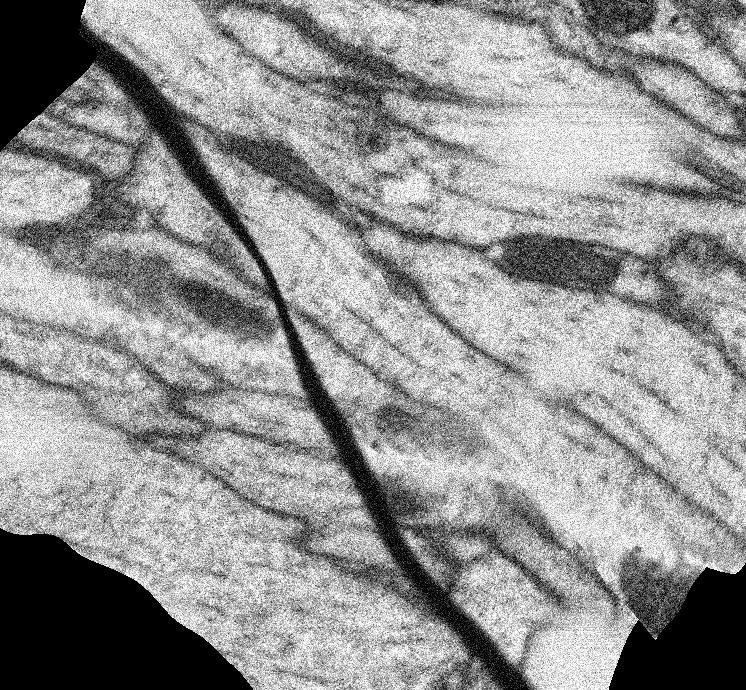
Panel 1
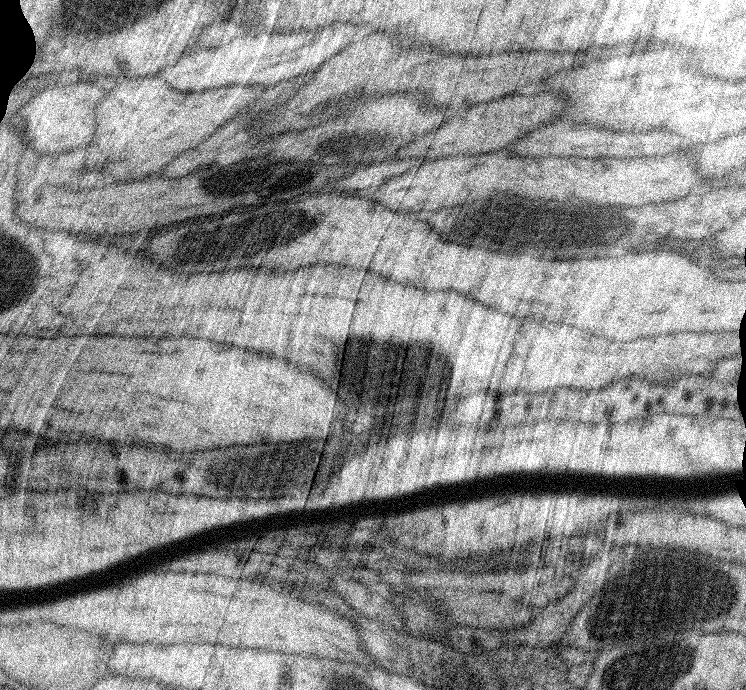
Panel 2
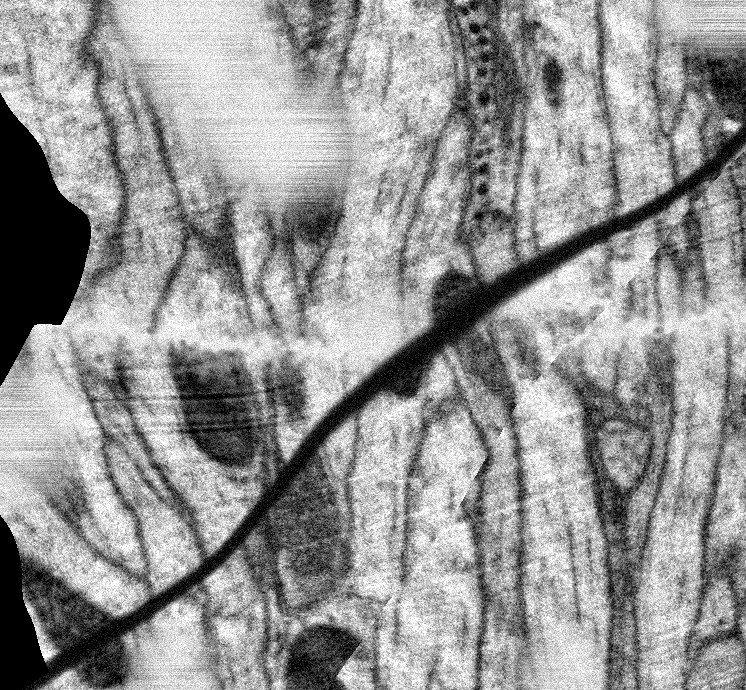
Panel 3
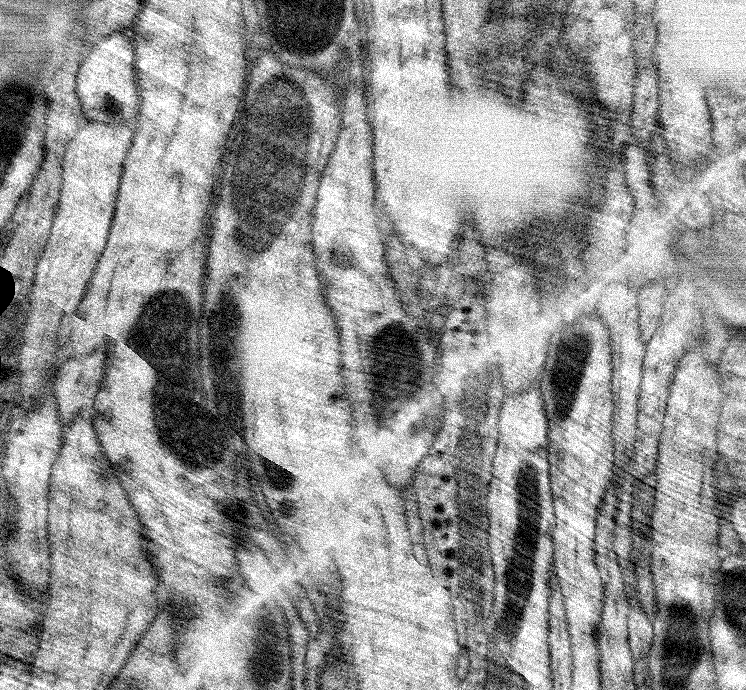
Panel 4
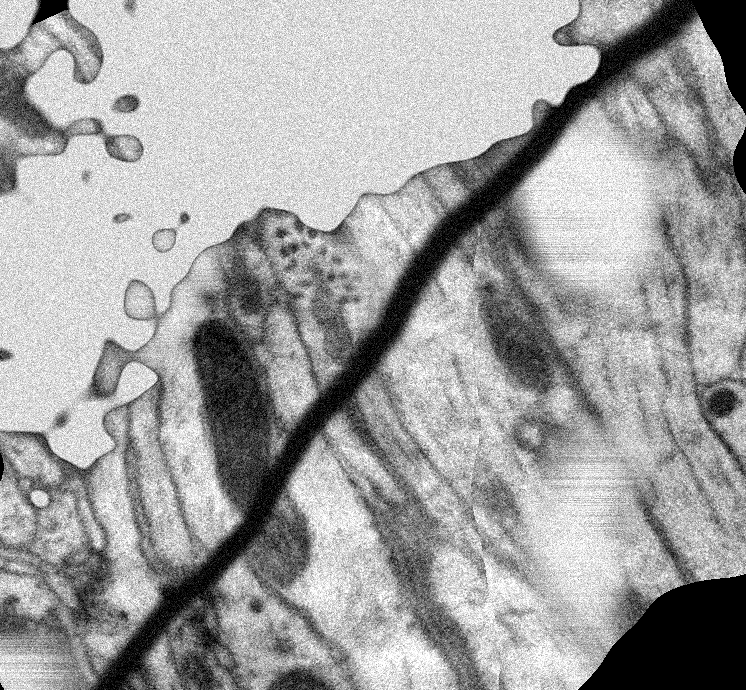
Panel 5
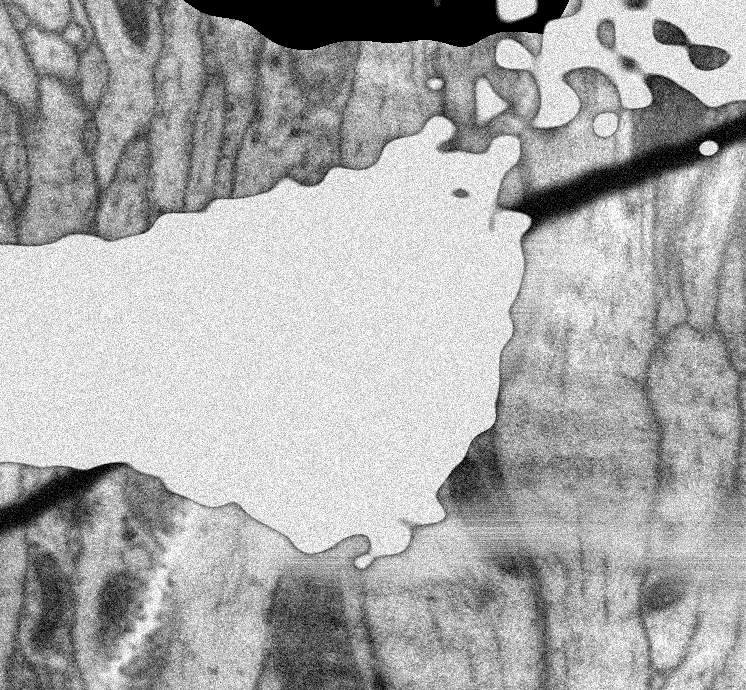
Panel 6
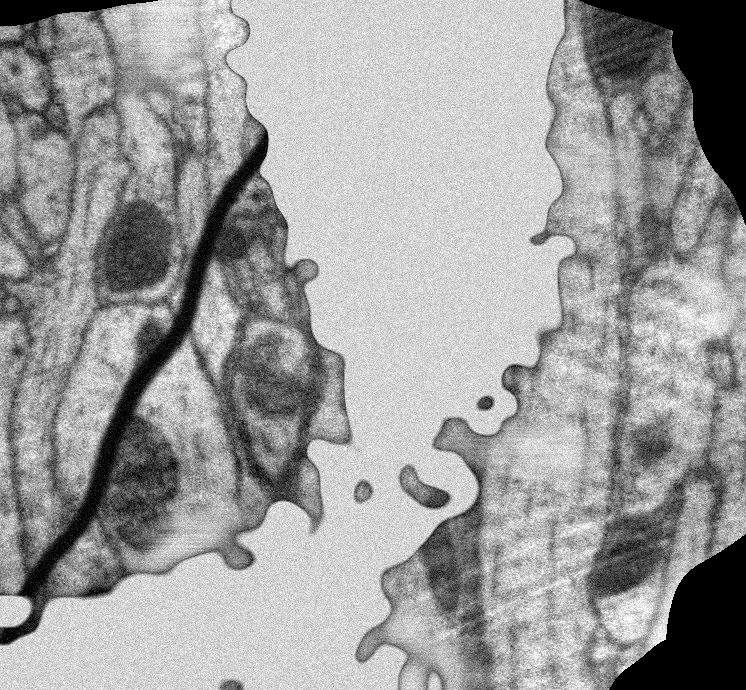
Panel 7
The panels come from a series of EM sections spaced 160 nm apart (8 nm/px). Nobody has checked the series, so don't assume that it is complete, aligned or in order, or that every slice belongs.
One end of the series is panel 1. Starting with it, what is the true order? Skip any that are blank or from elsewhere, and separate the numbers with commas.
1, 2, 3, 4, 5, 6, 7

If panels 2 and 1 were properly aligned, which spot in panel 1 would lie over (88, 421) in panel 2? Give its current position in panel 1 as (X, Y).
(670, 345)

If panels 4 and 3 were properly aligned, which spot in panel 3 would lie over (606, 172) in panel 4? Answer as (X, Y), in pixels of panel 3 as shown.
(594, 564)

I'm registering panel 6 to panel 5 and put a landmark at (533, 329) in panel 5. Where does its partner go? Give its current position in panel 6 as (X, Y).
(477, 453)

